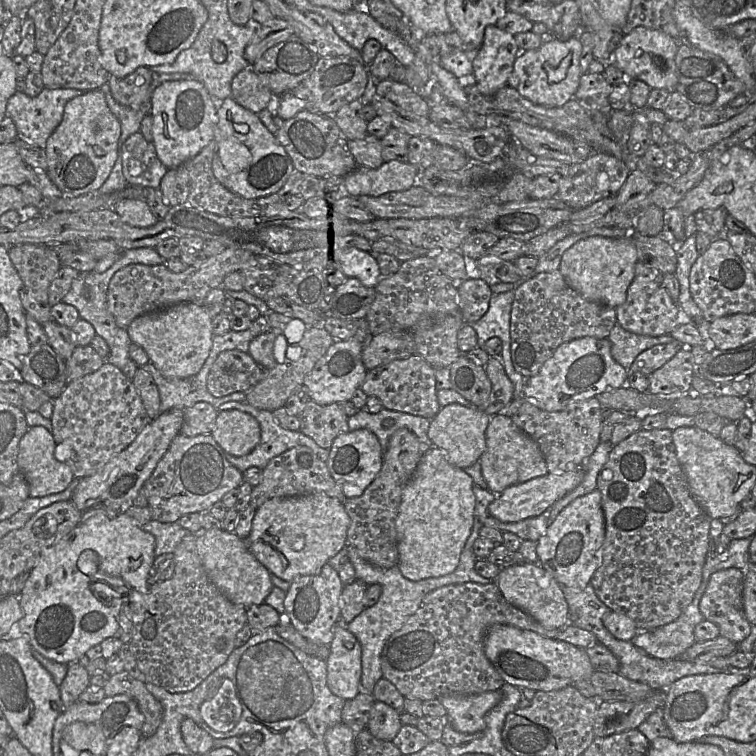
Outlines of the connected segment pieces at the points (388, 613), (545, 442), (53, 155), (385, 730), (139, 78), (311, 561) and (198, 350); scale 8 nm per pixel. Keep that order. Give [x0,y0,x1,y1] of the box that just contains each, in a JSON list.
[[346,526,496,694],[499,397,603,473],[46,89,120,197],[367,702,402,741],[108,67,153,110],[247,494,349,583],[127,302,212,378]]

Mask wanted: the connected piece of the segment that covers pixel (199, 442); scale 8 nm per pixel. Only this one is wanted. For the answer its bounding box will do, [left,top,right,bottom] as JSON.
[144,433,243,523]

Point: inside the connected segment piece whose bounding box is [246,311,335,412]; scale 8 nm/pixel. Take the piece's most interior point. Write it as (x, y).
(304, 345)

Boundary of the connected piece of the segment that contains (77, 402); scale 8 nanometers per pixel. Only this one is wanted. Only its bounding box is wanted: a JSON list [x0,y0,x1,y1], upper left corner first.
[52,361,152,479]

